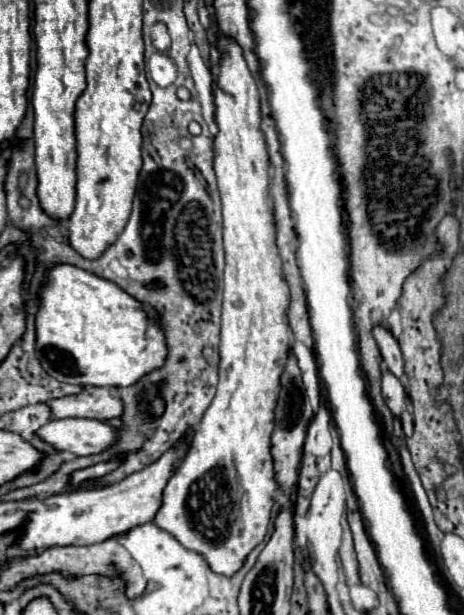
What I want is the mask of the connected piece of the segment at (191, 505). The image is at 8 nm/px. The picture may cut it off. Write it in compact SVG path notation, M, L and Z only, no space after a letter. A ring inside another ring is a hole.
M221 38L219 40L219 50L223 52L223 60L219 60L219 72L217 72L217 78L215 78L215 92L213 92L213 96L215 96L215 122L219 126L219 132L215 136L215 174L217 174L221 202L223 202L223 242L225 242L225 292L223 292L221 342L219 342L219 356L221 356L221 360L219 360L219 386L217 386L217 394L215 394L213 402L211 402L211 406L203 414L203 420L193 430L191 448L189 448L187 456L183 458L183 462L179 464L179 468L175 470L175 474L171 476L169 484L163 490L163 506L157 512L153 522L159 524L159 528L171 532L185 548L203 554L213 572L233 576L243 566L243 560L247 558L247 554L259 542L263 542L263 538L267 534L267 526L271 522L273 492L277 492L275 478L273 478L275 472L271 468L271 452L267 452L267 448L271 448L271 442L269 442L271 412L275 410L275 396L279 396L279 376L283 372L283 364L287 362L287 348L289 348L289 328L285 324L285 314L287 314L287 304L289 304L289 288L287 288L287 282L283 280L283 268L281 268L279 250L277 250L277 242L275 242L275 230L273 230L273 222L271 222L273 214L271 214L269 194L267 194L269 192L269 154L267 154L267 146L265 146L265 136L263 136L263 132L259 128L259 122L261 122L259 92L257 92L253 76L247 70L241 48L235 42L231 42L227 38Z

